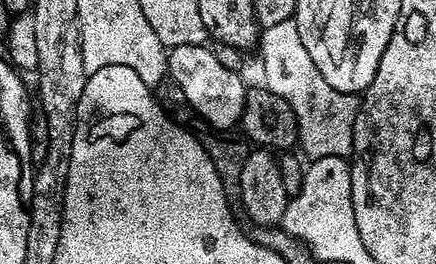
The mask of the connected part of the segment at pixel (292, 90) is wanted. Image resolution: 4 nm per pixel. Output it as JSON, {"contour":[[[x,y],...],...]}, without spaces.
{"contour":[[[288,18],[282,23],[264,27],[259,36],[258,52],[263,70],[262,85],[291,105],[297,116],[298,145],[308,155],[306,157],[311,160],[323,156],[348,157],[353,151],[358,95],[339,92],[323,79],[300,40],[296,19]]]}

